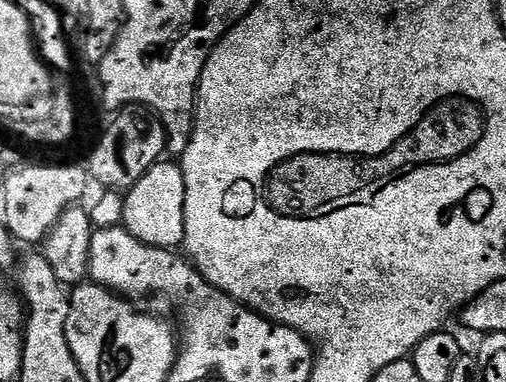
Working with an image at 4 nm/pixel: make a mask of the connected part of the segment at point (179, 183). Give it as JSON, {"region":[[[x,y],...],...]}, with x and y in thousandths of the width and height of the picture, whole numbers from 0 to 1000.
{"region":[[[318,416],[251,497],[245,521],[243,597],[257,605],[281,636],[314,652],[346,654],[364,639],[364,545],[368,542],[368,479],[354,429],[340,416]]]}

